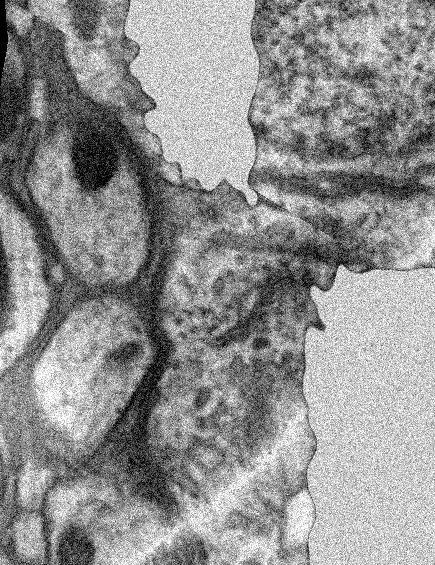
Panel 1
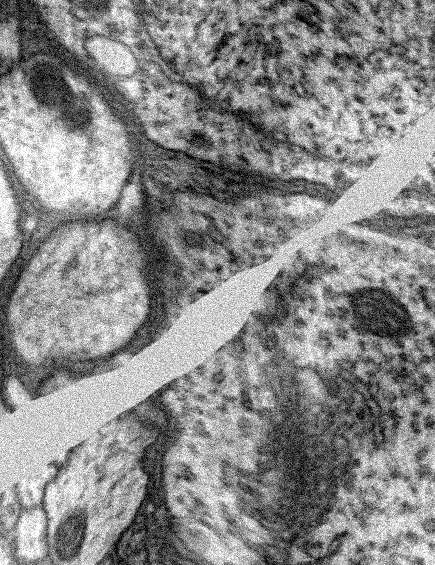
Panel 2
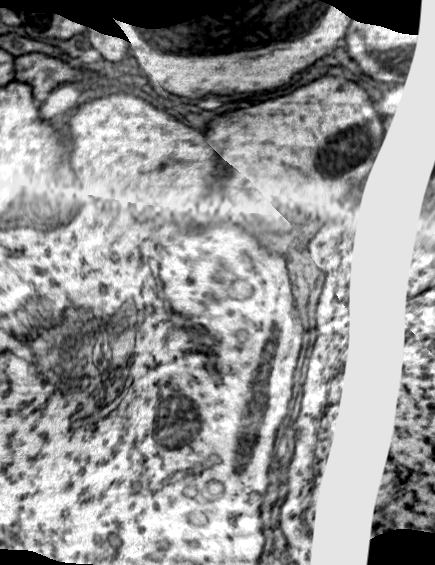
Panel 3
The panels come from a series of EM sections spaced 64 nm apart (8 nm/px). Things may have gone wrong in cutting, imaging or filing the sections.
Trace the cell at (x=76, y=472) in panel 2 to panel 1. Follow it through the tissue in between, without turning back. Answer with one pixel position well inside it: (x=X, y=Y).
(x=100, y=531)

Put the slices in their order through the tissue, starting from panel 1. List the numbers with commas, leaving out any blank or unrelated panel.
1, 3, 2

